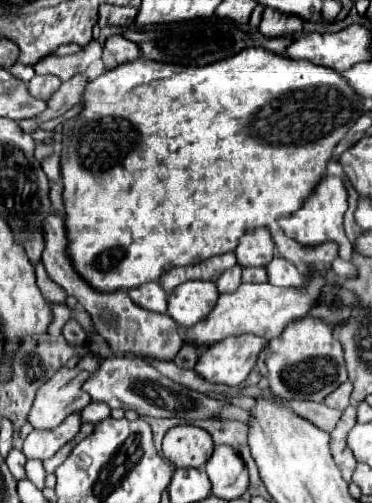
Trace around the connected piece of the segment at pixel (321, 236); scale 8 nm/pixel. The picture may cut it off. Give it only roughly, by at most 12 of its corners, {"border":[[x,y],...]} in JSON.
{"border":[[326,175],[296,213],[278,219],[300,245],[334,241],[351,261],[342,177]]}

